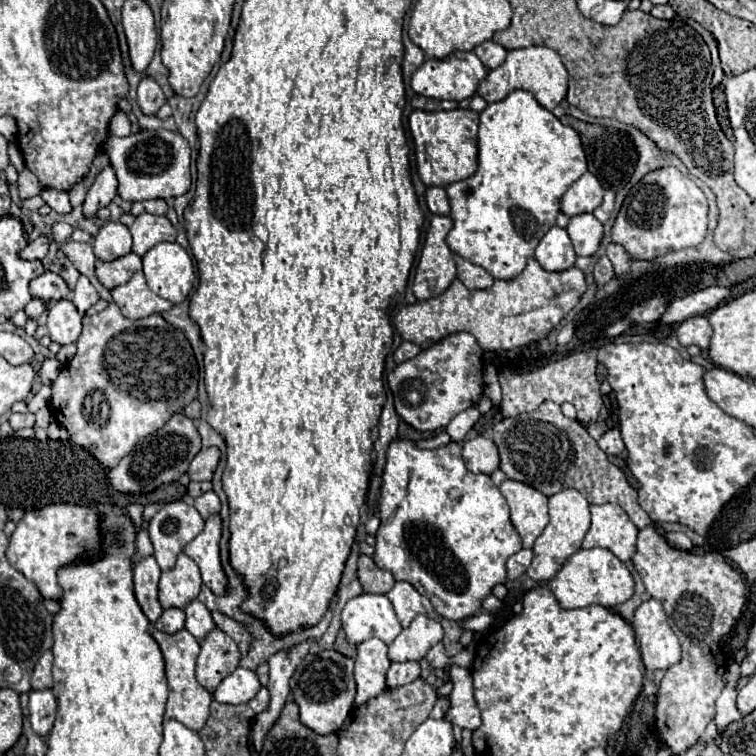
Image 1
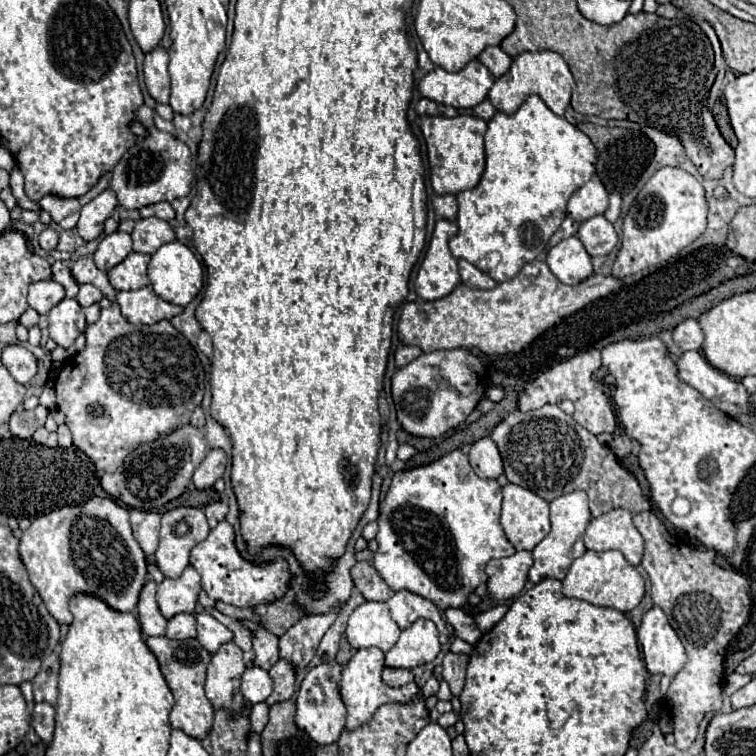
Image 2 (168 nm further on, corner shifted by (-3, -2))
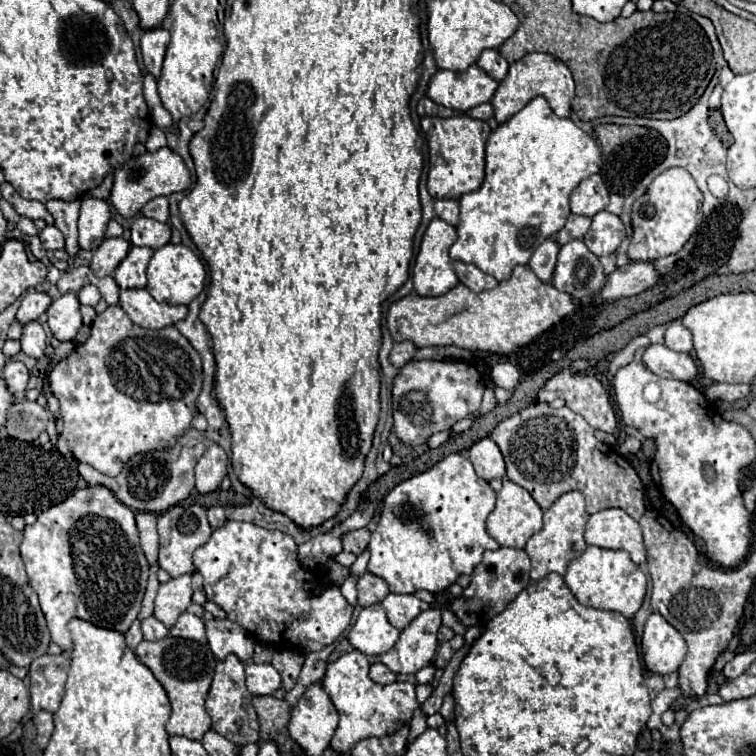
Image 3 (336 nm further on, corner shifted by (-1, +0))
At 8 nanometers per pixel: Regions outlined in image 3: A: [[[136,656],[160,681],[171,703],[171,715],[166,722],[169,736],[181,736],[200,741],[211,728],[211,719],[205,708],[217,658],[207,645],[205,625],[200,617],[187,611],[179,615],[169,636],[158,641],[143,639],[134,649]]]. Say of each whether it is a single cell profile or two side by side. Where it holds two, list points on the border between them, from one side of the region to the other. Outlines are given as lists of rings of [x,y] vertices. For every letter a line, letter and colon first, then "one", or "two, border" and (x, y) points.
A: two, border (169, 636), (178, 636), (206, 643)

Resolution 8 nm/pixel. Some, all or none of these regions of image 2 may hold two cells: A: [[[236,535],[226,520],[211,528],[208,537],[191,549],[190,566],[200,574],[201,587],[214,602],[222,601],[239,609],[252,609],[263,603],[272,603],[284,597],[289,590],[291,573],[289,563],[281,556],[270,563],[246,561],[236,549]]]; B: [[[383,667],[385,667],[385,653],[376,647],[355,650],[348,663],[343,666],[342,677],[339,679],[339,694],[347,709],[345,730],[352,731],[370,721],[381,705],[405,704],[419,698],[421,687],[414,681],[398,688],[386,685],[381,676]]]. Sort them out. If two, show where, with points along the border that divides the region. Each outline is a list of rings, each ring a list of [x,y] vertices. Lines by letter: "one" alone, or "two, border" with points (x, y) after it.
A: one
B: one

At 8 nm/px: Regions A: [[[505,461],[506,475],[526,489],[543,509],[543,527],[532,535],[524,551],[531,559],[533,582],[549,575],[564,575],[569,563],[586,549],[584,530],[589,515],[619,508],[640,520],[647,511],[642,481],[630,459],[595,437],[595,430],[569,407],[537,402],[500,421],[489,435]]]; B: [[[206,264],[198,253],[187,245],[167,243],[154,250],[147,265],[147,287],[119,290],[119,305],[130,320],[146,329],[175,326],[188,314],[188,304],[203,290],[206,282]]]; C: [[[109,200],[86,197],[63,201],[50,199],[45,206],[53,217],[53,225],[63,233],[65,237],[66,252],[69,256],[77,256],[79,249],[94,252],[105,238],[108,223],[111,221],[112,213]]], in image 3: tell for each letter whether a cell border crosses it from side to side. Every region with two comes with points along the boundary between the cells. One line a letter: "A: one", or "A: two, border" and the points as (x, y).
A: two, border (543, 510), (563, 492), (576, 489), (584, 497), (584, 505), (589, 514)
B: two, border (144, 288), (159, 302), (185, 304), (187, 306)
C: two, border (81, 199), (76, 221), (79, 248)

